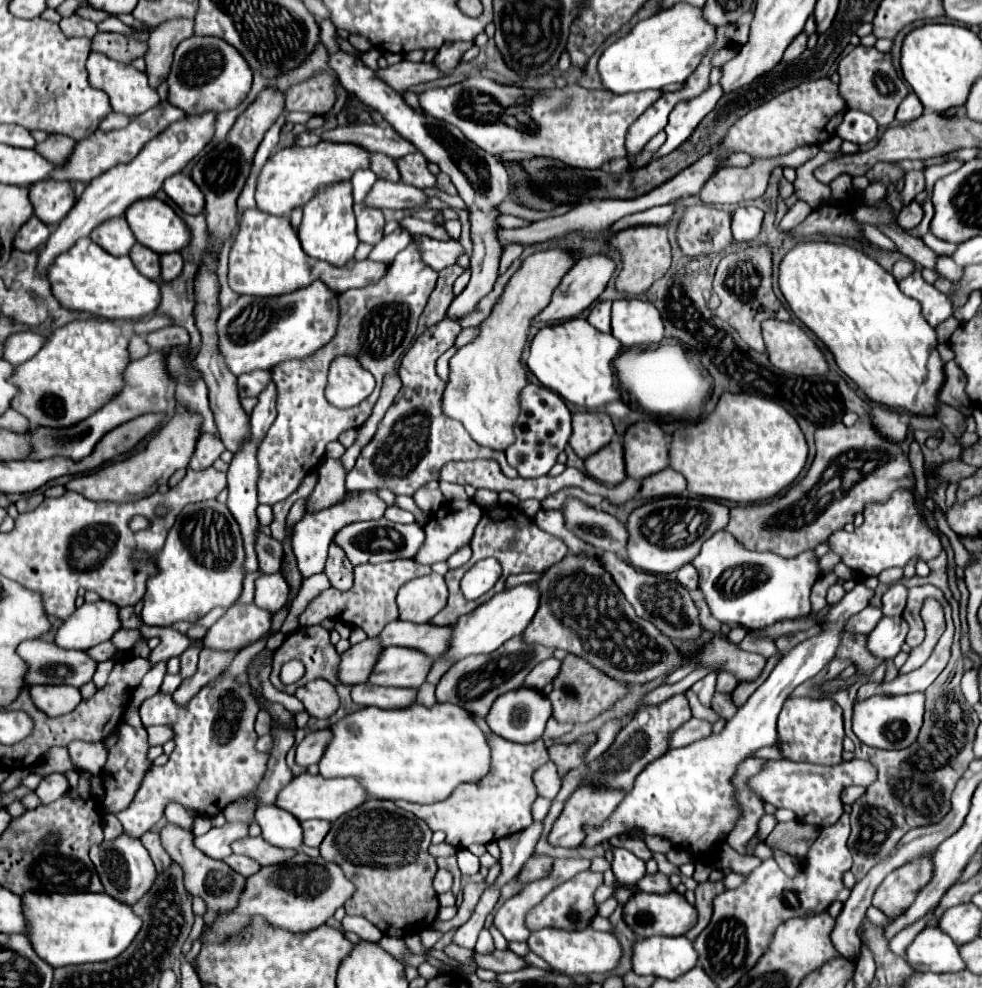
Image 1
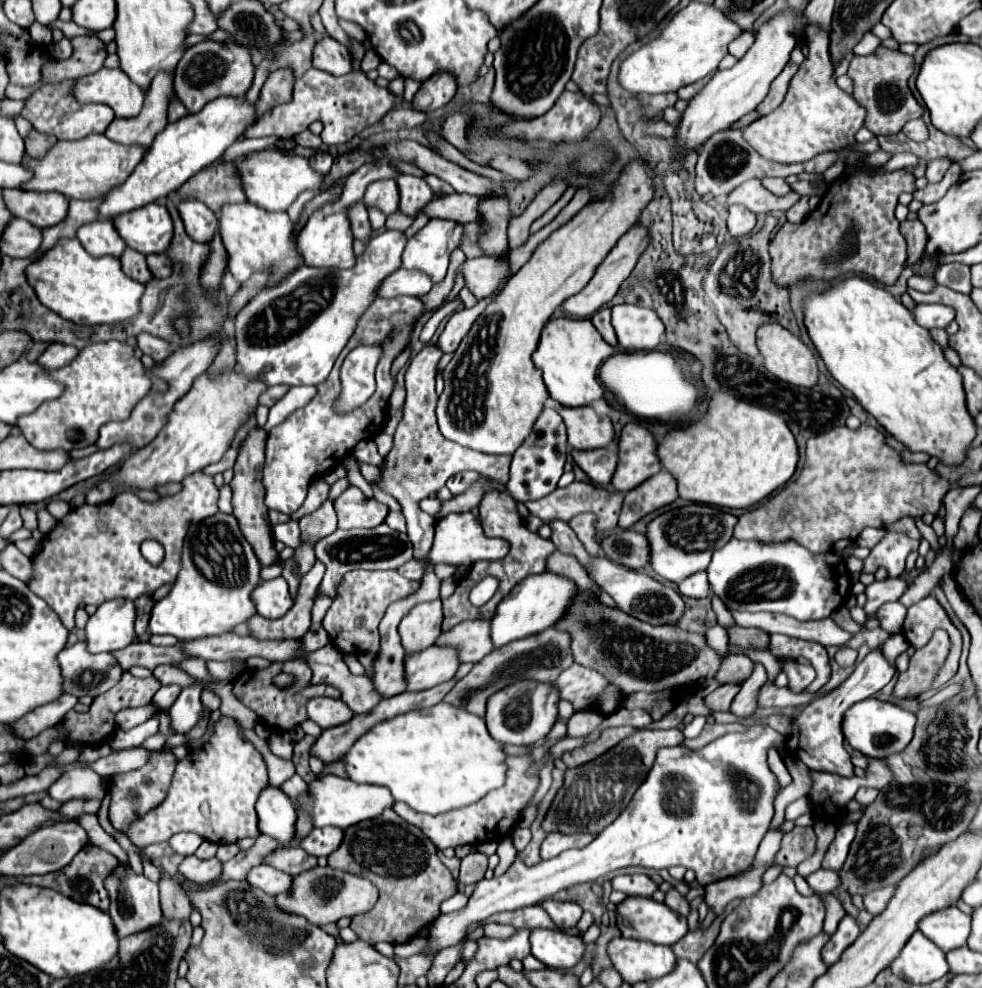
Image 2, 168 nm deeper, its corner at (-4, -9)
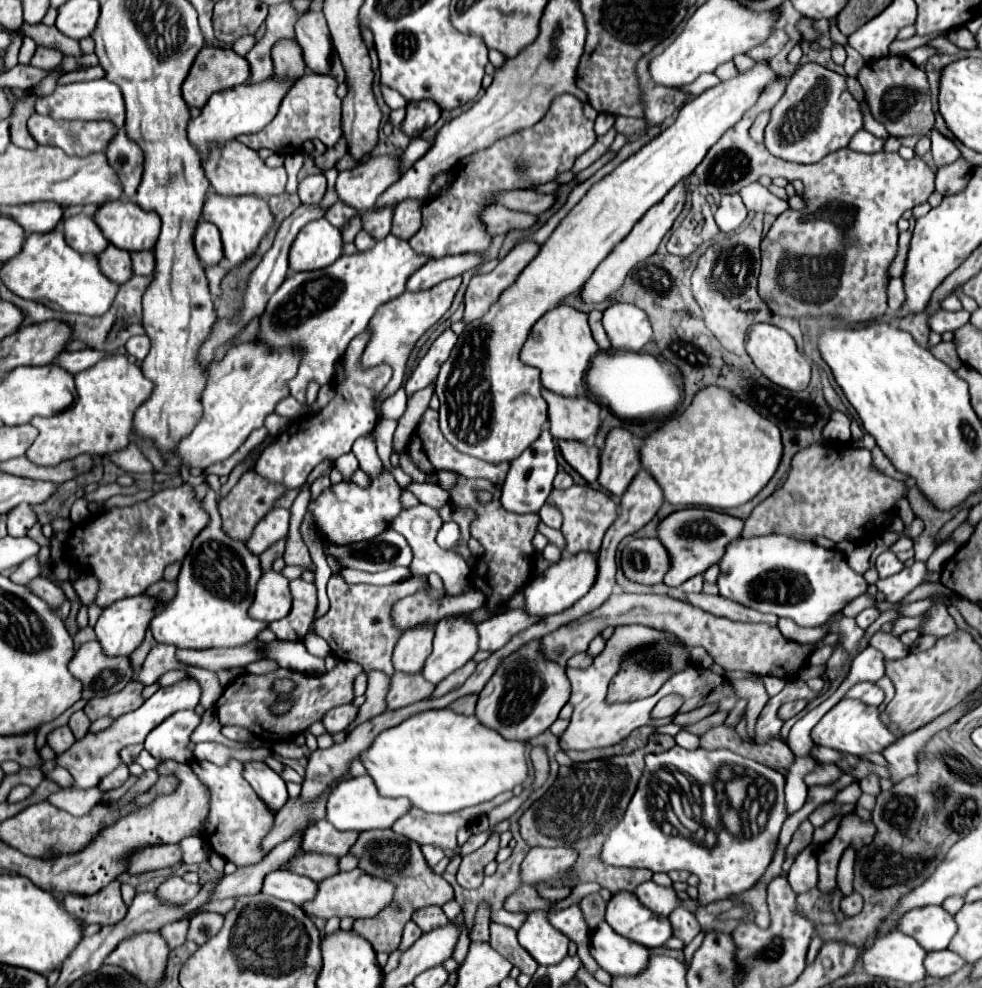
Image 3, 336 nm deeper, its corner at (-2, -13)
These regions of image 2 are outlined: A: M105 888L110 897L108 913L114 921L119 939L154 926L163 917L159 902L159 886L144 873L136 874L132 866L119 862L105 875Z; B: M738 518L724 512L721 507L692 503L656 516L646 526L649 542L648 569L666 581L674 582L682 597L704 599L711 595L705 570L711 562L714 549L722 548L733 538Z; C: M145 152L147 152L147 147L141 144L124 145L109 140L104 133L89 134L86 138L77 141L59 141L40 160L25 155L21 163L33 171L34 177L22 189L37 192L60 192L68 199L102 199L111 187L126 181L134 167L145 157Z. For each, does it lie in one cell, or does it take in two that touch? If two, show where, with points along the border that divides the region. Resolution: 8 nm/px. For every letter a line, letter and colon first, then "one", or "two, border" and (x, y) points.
A: one
B: two, border (704, 571), (696, 571), (677, 584)
C: one

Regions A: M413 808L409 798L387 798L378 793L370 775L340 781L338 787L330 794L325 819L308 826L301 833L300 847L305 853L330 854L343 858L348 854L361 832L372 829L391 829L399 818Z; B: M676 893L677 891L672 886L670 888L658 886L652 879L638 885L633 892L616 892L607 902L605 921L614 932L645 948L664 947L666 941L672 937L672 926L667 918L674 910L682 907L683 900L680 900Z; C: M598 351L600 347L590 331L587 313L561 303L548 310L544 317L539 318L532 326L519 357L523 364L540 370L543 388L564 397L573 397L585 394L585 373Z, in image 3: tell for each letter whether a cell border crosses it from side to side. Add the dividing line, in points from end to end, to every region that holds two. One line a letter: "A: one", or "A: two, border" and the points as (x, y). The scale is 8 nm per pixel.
A: two, border (325, 819), (337, 829), (354, 830), (359, 833)
B: two, border (632, 893), (653, 913), (666, 919)
C: one

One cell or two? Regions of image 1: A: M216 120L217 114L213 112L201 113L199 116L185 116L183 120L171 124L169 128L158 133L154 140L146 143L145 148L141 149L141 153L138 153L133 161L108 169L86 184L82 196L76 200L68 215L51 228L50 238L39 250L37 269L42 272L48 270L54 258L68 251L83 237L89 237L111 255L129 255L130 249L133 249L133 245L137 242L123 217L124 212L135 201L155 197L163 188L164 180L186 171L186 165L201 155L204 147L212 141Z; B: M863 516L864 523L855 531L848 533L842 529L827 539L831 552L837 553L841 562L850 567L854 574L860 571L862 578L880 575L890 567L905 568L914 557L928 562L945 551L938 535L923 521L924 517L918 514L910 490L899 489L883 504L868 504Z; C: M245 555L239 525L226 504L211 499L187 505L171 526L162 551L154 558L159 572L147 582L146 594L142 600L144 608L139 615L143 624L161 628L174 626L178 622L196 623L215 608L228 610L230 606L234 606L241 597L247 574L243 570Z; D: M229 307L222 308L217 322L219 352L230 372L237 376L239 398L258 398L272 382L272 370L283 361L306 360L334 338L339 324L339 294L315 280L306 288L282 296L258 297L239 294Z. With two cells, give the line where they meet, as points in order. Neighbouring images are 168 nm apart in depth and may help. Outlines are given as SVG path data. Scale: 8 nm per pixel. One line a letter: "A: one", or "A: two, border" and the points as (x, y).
A: two, border (122, 216), (113, 216), (104, 220), (89, 236)
B: one
C: one
D: two, border (270, 372), (268, 370), (254, 369), (237, 376)

